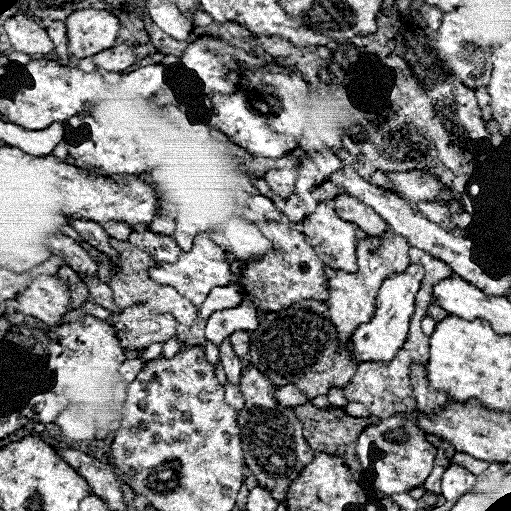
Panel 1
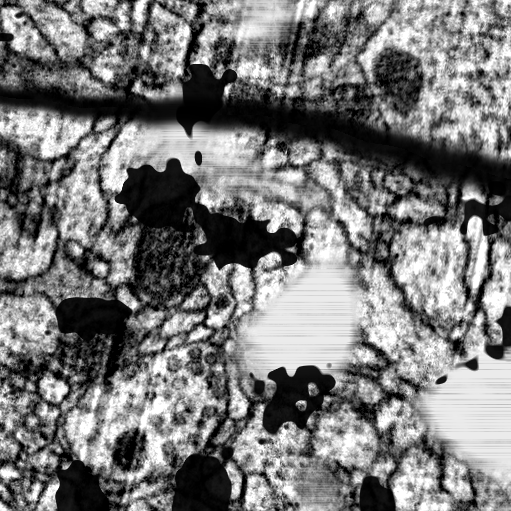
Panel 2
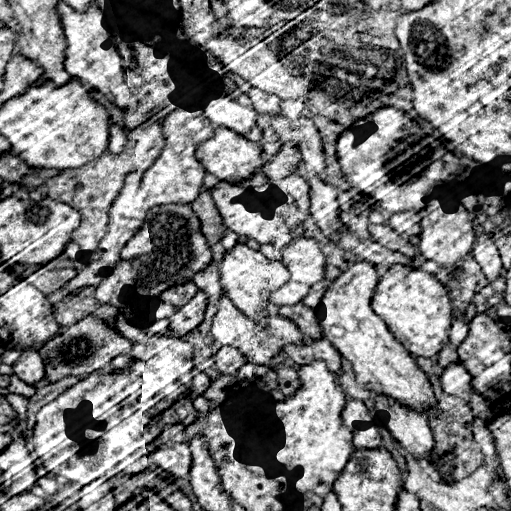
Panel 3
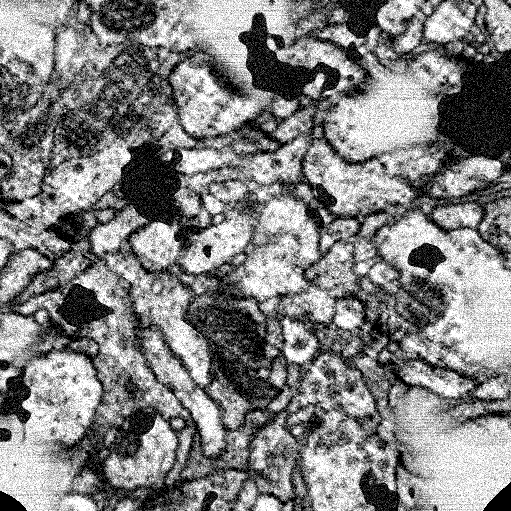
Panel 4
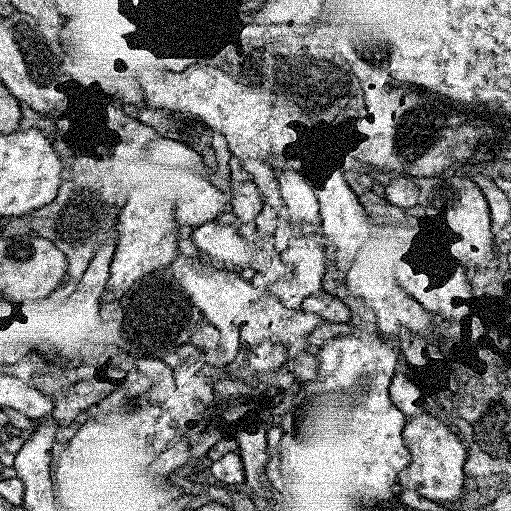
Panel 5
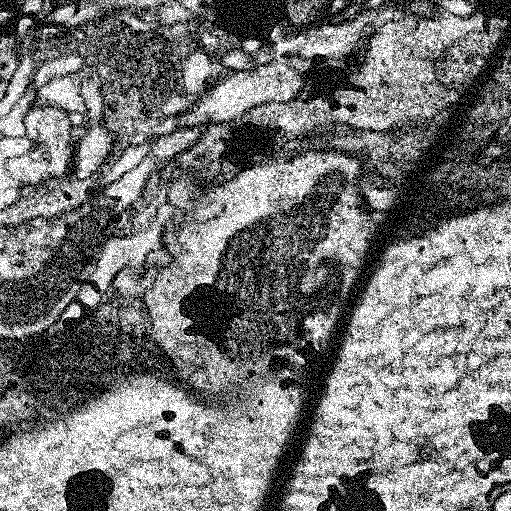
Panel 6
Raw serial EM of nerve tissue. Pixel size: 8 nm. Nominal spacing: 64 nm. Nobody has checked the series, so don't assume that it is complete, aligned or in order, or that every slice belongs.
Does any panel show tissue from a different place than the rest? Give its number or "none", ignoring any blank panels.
6

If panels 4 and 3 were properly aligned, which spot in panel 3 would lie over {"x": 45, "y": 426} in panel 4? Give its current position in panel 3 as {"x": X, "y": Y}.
{"x": 25, "y": 129}

